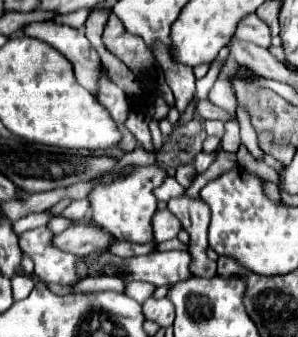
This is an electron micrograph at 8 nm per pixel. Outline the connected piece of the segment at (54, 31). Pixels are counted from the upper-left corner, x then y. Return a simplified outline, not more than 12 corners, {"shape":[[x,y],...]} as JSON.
{"shape":[[34,22],[24,28],[74,66],[76,80],[98,98],[102,62],[84,32]]}

